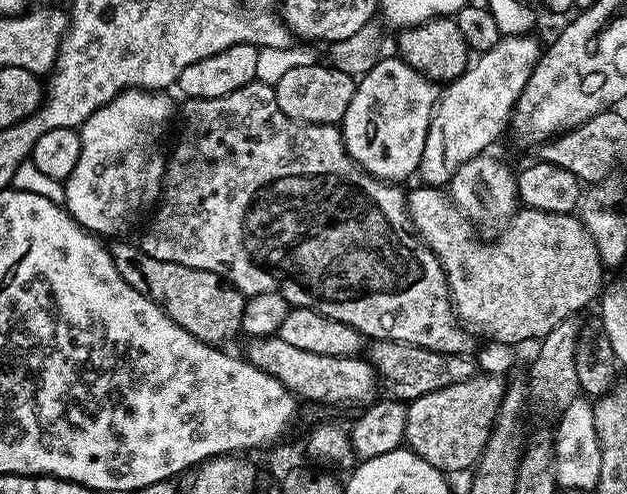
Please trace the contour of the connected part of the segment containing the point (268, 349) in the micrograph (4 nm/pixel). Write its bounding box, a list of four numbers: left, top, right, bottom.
[245,334,381,406]

